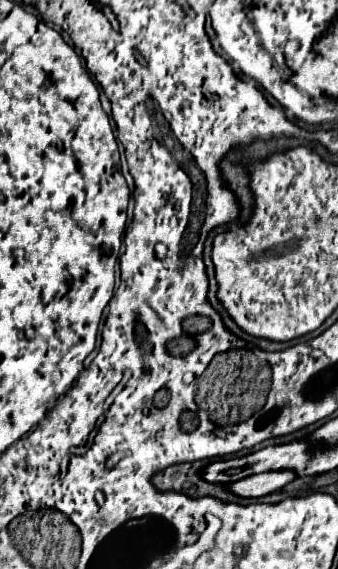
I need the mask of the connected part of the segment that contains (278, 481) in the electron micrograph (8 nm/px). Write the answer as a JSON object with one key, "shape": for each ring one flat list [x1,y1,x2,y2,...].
{"shape":[[269,471,269,473,259,473,247,479,241,479,233,485,227,485,227,491,231,491,237,497,263,497,273,491,279,491,285,487,289,481,295,479,293,471]]}

